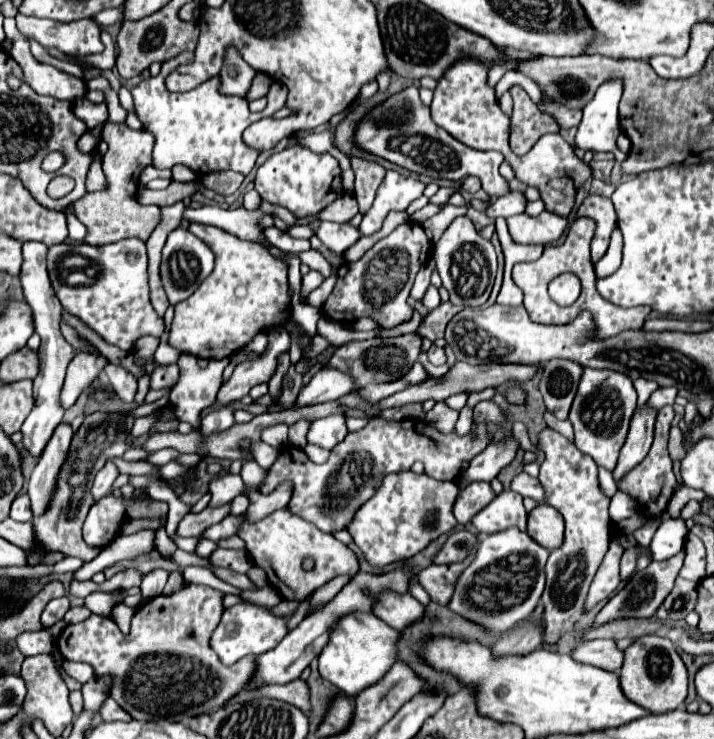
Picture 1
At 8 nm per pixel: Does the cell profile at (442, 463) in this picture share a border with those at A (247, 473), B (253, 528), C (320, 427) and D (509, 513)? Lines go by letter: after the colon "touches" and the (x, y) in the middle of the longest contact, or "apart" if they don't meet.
A: touches (261, 479)
B: touches (308, 521)
C: touches (340, 442)
D: apart

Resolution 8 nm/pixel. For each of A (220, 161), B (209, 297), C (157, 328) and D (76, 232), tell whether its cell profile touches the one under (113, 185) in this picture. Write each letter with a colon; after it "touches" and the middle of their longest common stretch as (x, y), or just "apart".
A: touches (153, 144)
B: apart
C: touches (115, 241)
D: touches (80, 221)

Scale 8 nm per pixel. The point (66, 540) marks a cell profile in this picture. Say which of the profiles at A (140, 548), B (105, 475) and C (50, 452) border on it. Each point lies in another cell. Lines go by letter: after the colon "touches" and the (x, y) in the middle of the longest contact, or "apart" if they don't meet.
A: touches (95, 557)
B: touches (93, 481)
C: touches (57, 478)

